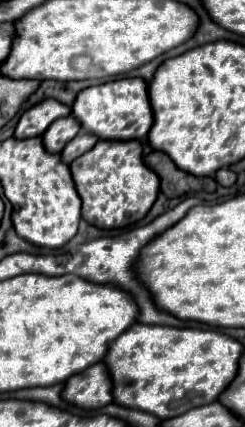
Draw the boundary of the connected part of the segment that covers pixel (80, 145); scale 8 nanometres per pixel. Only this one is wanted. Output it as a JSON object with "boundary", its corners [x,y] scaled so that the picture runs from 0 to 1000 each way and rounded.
{"boundary":[[[322,309],[265,347],[257,347],[257,356],[249,356],[249,375],[265,379],[265,384],[290,384],[306,370],[322,370],[331,361],[347,361],[355,351],[371,351],[388,337],[396,337],[396,319],[380,319],[380,314],[355,314],[355,309]]]}

